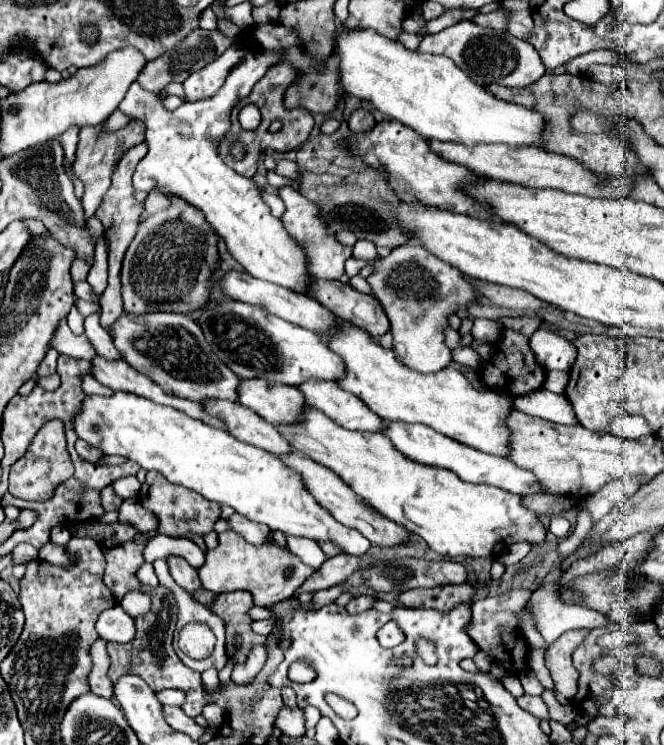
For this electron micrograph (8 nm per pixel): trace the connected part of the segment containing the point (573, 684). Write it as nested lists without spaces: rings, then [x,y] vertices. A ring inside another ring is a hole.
[[[569,630],[555,640],[547,652],[545,662],[555,682],[555,694],[561,704],[569,704],[577,692],[577,670],[571,666],[571,656],[579,644],[583,644],[589,630]]]

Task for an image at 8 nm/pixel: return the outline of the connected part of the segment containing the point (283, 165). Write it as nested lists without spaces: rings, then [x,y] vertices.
[[[279,160],[275,172],[281,174],[281,176],[285,176],[285,178],[297,180],[297,164],[293,160]]]

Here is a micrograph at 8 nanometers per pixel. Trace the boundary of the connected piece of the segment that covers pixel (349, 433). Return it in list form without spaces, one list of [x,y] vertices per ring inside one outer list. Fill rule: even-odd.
[[[305,408],[299,422],[279,424],[277,430],[293,450],[331,468],[379,514],[421,536],[439,554],[493,558],[515,542],[545,540],[543,524],[521,506],[517,494],[489,484],[471,484],[449,470],[411,462],[379,432],[347,430],[313,408]]]

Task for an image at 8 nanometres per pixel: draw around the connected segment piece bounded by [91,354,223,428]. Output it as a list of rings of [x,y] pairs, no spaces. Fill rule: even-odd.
[[[95,354],[95,358],[91,360],[91,374],[93,374],[93,378],[97,382],[101,382],[103,386],[107,386],[111,390],[123,390],[123,392],[145,396],[145,398],[149,398],[149,400],[153,400],[157,404],[173,406],[173,408],[185,412],[187,416],[201,418],[205,424],[223,428],[217,418],[207,416],[203,412],[203,406],[199,402],[191,402],[191,400],[185,400],[185,398],[165,394],[161,388],[157,388],[155,382],[151,382],[147,376],[139,374],[137,370],[133,370],[123,360],[107,360],[107,358]]]

